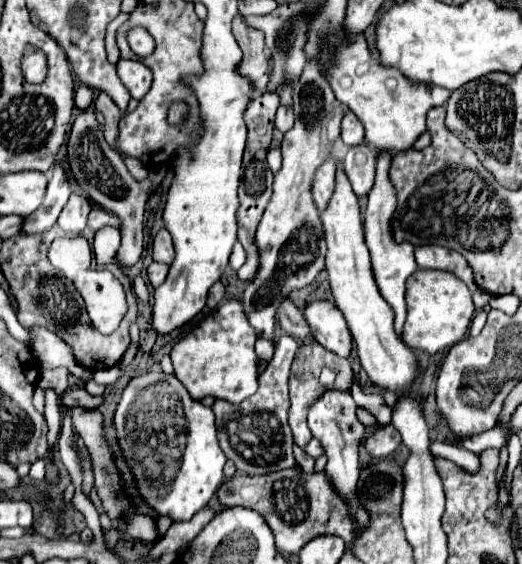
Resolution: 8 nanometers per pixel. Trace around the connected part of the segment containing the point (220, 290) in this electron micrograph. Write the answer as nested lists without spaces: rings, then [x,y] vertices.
[[[216,282],[208,294],[208,306],[216,308],[226,298],[226,286],[222,282]]]

